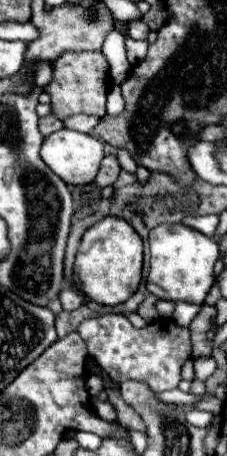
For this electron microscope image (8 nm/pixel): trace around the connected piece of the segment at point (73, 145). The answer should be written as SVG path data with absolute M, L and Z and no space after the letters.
M62 128L44 140L40 156L50 166L50 170L56 172L68 186L82 186L82 184L88 184L94 180L94 176L100 168L100 162L104 158L104 146L98 138L94 138L90 134Z

